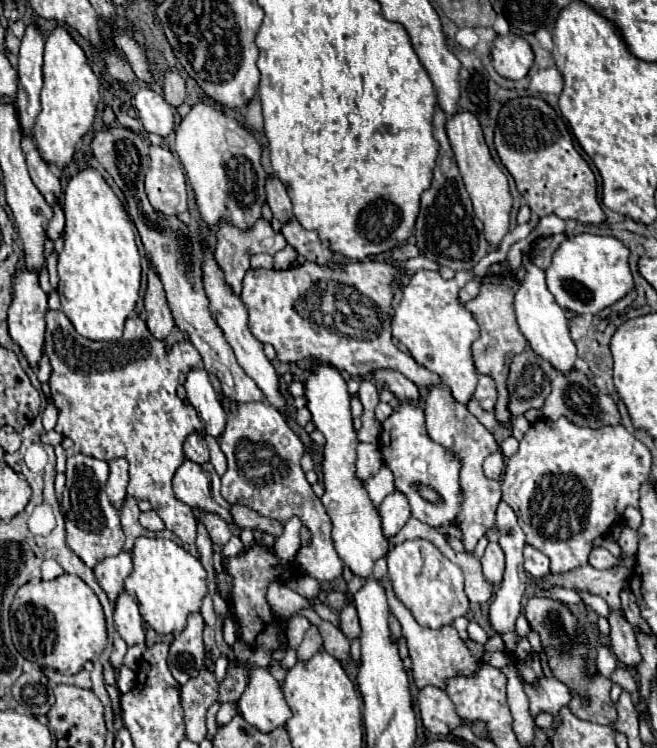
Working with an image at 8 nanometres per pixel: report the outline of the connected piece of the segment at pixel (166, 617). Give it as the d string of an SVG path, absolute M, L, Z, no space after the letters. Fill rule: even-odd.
M137 538L131 552L133 572L125 580L125 590L135 596L143 620L157 634L175 634L187 626L187 616L201 610L203 598L209 592L207 572L201 562L185 548L171 540Z

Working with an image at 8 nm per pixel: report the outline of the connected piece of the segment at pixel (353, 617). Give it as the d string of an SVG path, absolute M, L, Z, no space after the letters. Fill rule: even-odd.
M349 600L349 602L341 608L339 618L341 618L341 630L343 630L343 634L345 634L349 640L357 638L359 632L361 632L361 628L359 628L359 616L357 616L357 608L355 608L353 600Z

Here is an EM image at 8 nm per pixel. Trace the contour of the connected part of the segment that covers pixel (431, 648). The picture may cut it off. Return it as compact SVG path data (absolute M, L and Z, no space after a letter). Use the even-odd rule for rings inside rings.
M389 578L381 580L381 586L385 588L389 610L399 620L403 636L407 640L409 656L413 660L411 670L413 670L413 678L415 678L417 688L423 688L423 686L439 686L439 688L443 688L445 678L455 676L455 674L475 674L479 670L479 660L469 652L469 648L463 644L463 640L459 638L459 634L457 634L457 630L453 626L445 626L441 630L431 630L431 628L419 626L415 622L413 614L405 608L405 604L401 604L401 600L397 600L397 596L393 592L393 586L391 586L391 580Z

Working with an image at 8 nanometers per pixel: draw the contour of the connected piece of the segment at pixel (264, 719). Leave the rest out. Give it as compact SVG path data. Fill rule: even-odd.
M253 668L249 684L239 698L239 710L243 718L259 732L283 728L291 716L281 686L265 668Z

